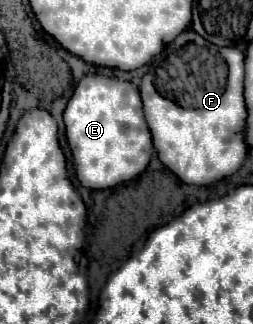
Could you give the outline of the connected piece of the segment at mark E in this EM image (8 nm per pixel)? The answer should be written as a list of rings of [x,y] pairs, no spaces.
[[[102,74],[84,76],[78,82],[66,106],[64,126],[66,126],[66,138],[68,138],[74,164],[76,164],[76,176],[88,188],[114,188],[120,182],[128,182],[136,178],[140,172],[144,172],[154,152],[152,136],[150,136],[150,130],[146,126],[144,112],[142,112],[142,100],[140,100],[138,86],[128,80],[120,80],[116,76],[102,76]]]

